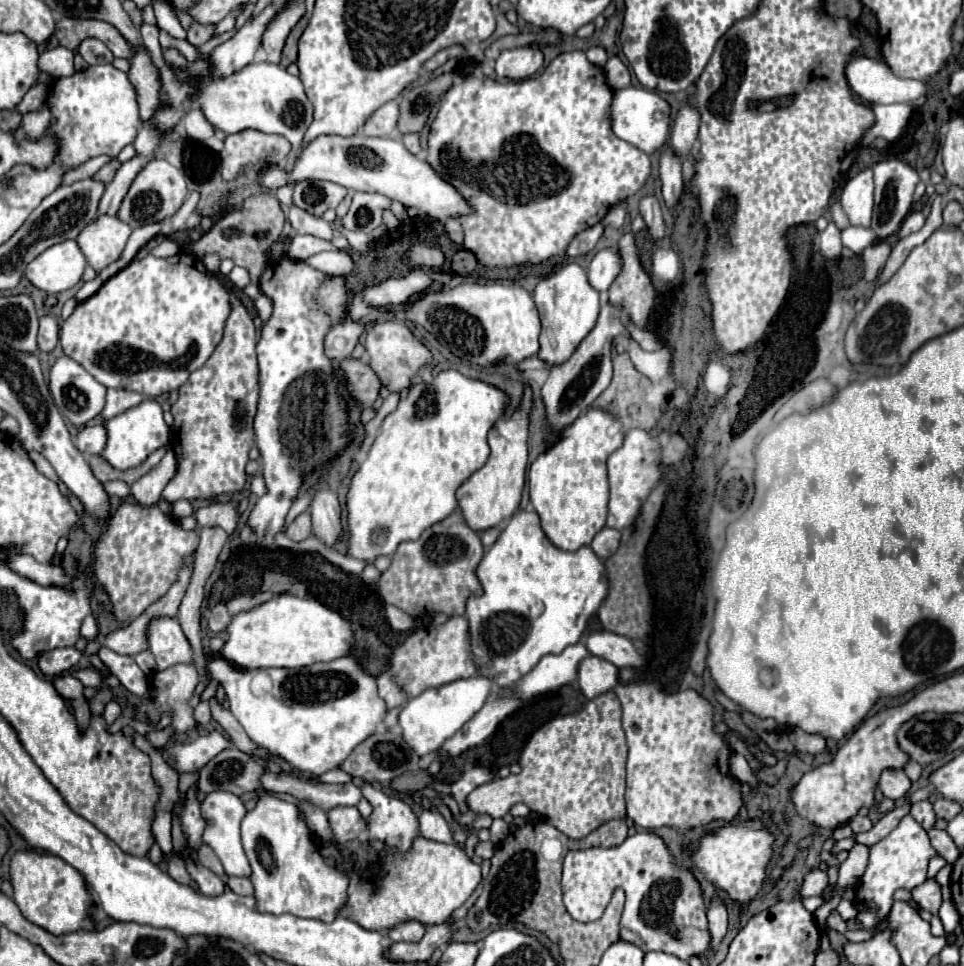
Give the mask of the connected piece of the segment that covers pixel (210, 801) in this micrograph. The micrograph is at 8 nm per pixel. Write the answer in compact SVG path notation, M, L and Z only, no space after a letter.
M211 792L201 802L201 814L205 820L203 842L215 850L227 876L245 876L245 878L251 876L251 864L247 862L245 850L241 846L241 834L239 834L239 824L241 824L241 818L245 816L245 812L247 810L245 810L243 802L239 800L239 796L235 796L231 792Z

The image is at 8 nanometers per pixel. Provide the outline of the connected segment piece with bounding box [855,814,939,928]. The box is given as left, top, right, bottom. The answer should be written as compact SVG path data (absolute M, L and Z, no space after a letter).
M911 814L903 816L901 822L897 824L897 828L889 836L885 836L883 840L879 840L877 844L871 846L869 866L855 892L855 902L857 902L859 912L873 912L877 916L875 928L879 924L883 924L895 902L895 892L901 888L913 890L919 884L923 884L927 880L929 860L935 856L939 856L939 854L931 846L927 830L923 830L923 826L919 826L915 822L915 818L911 818Z

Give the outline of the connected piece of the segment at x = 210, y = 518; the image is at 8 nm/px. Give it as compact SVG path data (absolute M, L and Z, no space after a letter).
M211 502L207 506L201 506L195 512L197 530L203 530L207 526L221 526L227 534L231 534L237 528L237 504L221 504Z

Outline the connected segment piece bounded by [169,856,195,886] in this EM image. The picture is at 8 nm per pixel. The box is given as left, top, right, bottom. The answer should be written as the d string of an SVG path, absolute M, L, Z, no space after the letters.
M173 856L173 858L169 858L169 876L171 876L173 880L181 882L181 884L195 886L195 884L193 884L193 880L189 878L187 870L185 870L185 864L183 864L183 860L181 860L179 856Z

